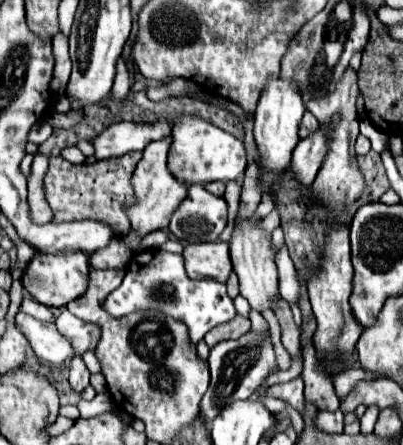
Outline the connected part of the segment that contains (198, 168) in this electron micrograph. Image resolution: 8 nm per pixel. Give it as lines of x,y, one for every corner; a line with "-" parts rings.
183,115
173,121
173,143
169,149
171,173
185,183
209,183
209,181
231,181
245,173
247,153
241,139
227,131
203,121
199,117

